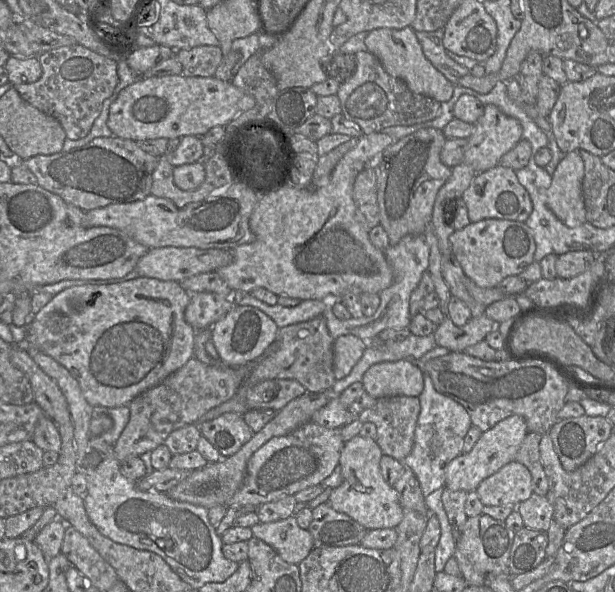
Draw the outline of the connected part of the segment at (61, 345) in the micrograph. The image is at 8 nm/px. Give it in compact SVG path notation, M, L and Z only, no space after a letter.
M139 277L121 283L111 283L104 285L75 285L60 291L52 296L50 301L35 314L28 323L26 342L42 350L53 358L57 363L66 368L77 380L80 389L87 402L96 411L106 411L106 409L127 406L136 396L145 390L156 386L165 380L173 372L185 365L194 357L195 329L185 320L185 309L190 301L190 293L185 291L179 282L162 281L154 278Z

